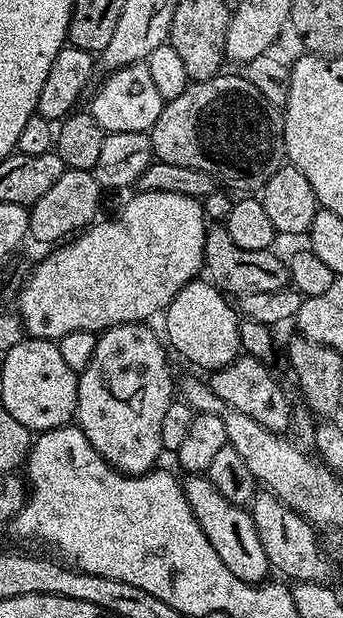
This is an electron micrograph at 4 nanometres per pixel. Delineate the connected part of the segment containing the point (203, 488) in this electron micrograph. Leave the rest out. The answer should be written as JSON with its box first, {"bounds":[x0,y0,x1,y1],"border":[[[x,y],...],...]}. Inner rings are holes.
{"bounds":[182,473,272,584],"border":[[[205,473],[189,475],[182,482],[182,491],[192,508],[194,519],[200,524],[200,532],[208,536],[208,544],[216,548],[224,568],[228,568],[232,576],[245,582],[261,584],[267,581],[269,574],[266,573],[271,573],[272,567],[264,552],[264,544],[260,544],[260,536],[256,532],[256,524],[252,520],[249,509],[224,500],[216,484],[212,484]]]}

